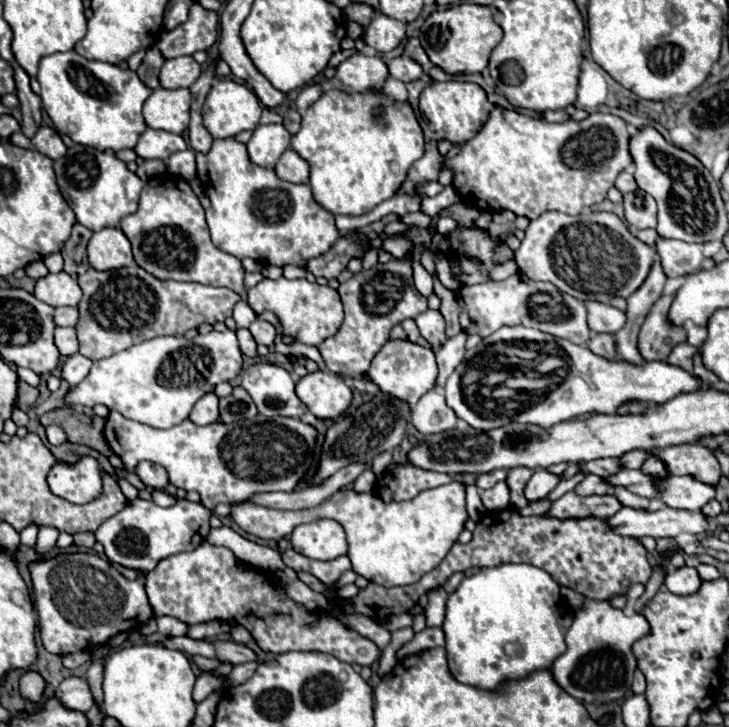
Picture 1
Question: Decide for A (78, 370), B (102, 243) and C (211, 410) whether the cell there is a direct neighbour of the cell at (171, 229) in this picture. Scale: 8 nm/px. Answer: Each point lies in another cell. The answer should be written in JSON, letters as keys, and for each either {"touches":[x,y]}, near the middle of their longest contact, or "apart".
{"A":"apart","B":{"touches":[129,242]},"C":"apart"}

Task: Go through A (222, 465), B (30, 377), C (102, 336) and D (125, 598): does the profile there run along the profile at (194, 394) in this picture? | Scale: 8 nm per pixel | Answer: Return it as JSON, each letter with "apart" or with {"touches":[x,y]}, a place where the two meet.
{"A":{"touches":[145,423]},"B":"apart","C":{"touches":[137,343]},"D":"apart"}

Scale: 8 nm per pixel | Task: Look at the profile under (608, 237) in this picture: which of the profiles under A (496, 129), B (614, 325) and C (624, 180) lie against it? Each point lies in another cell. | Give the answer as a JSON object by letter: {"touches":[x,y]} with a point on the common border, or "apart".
{"A":{"touches":[562,212]},"B":{"touches":[598,301]},"C":"apart"}

